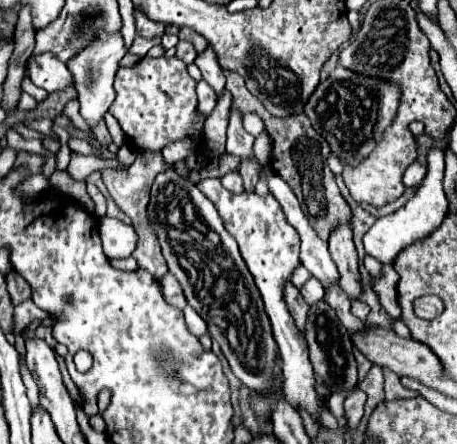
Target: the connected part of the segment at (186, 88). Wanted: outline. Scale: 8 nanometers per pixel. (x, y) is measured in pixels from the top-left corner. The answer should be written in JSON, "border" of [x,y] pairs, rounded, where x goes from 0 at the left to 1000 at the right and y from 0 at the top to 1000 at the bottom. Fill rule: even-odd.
{"border":[[[315,128],[293,151],[263,151],[254,164],[254,223],[241,255],[258,268],[267,295],[280,304],[284,327],[306,340],[354,340],[368,322],[394,313],[425,313],[442,322],[446,259],[433,255],[429,182],[411,169],[407,142],[389,128]]]}

